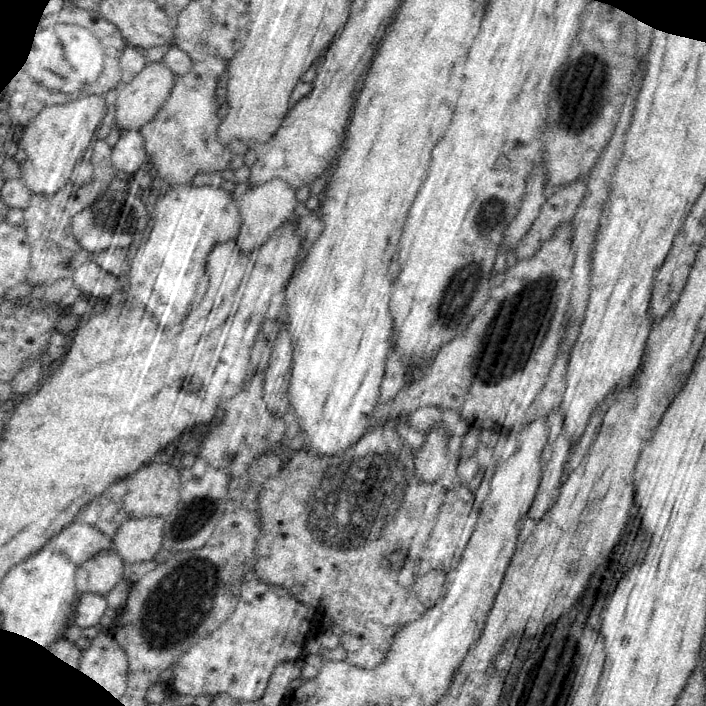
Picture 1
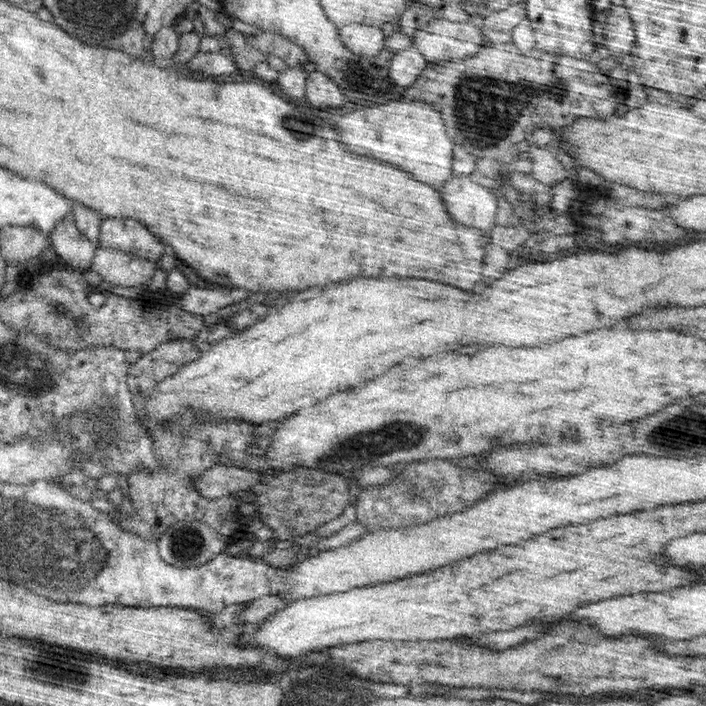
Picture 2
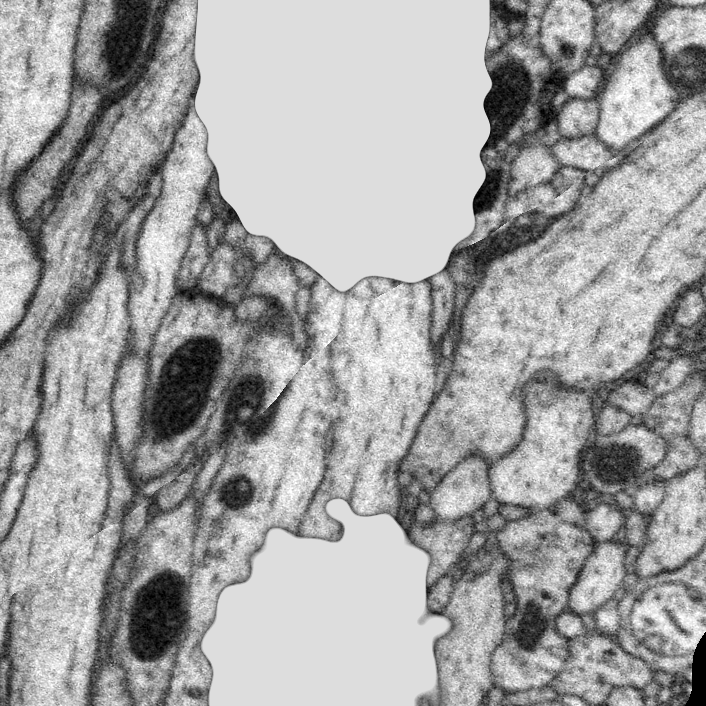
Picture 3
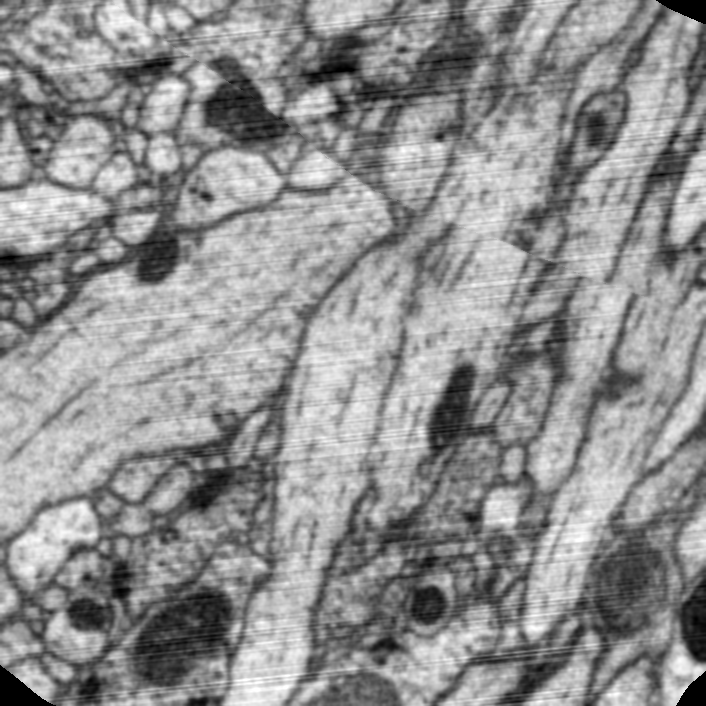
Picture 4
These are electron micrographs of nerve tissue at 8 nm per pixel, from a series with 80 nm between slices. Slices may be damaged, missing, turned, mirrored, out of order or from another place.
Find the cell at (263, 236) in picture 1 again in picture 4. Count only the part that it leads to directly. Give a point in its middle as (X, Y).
(316, 169)

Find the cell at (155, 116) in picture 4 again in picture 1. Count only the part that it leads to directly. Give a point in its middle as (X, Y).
(139, 101)

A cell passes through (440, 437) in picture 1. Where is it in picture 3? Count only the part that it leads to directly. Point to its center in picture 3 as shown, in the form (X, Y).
(260, 244)

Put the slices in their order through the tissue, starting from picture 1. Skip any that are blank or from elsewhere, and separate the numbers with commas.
1, 3, 2, 4

